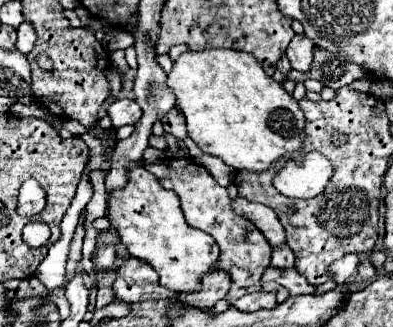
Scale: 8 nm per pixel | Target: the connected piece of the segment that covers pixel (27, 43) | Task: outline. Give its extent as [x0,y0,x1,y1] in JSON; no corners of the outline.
[16,21,34,53]

